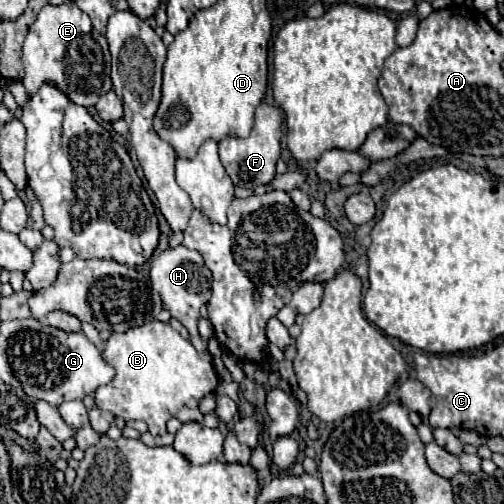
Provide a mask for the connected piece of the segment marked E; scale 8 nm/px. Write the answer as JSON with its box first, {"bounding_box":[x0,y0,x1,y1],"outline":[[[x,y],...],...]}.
{"bounding_box":[22,2,110,108],"outline":[[[74,2],[44,6],[34,24],[30,24],[28,36],[22,44],[22,62],[24,62],[24,88],[32,96],[44,82],[60,86],[68,98],[84,108],[90,108],[104,96],[110,88],[110,70],[108,70],[108,44],[106,36],[100,34],[88,14],[84,14]]]}

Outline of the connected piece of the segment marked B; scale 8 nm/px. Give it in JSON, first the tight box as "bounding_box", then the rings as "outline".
{"bounding_box":[96,320,218,436],"outline":[[[152,320],[148,324],[130,328],[128,332],[112,332],[104,350],[102,350],[106,362],[110,366],[114,366],[116,370],[116,378],[106,384],[100,386],[96,390],[96,406],[102,410],[112,412],[114,416],[124,418],[126,422],[130,420],[142,420],[148,424],[148,430],[152,436],[158,434],[166,434],[166,422],[168,418],[176,416],[176,412],[182,406],[188,408],[198,408],[198,402],[216,390],[218,386],[218,378],[216,378],[216,370],[212,364],[212,356],[208,352],[198,352],[190,340],[182,338],[180,332],[176,332],[174,328],[170,328],[170,324],[164,324],[160,320]]]}

